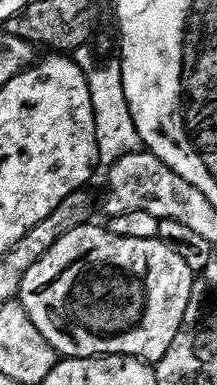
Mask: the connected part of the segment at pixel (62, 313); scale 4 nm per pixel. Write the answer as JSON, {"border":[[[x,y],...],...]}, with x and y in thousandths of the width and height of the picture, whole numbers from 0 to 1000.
{"border":[[[424,584],[327,592],[120,696],[83,779],[120,800],[120,821],[157,831],[157,852],[230,883],[263,922],[401,935],[470,919],[576,919],[710,945],[765,925],[765,904],[783,904],[783,883],[802,883],[802,862],[839,842],[857,790],[889,774],[894,704],[839,678],[839,665],[765,644],[737,618],[636,623],[622,613],[525,613],[493,584]]]}

